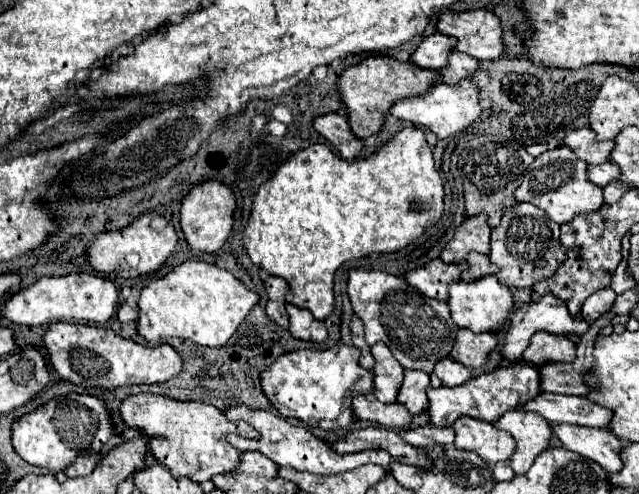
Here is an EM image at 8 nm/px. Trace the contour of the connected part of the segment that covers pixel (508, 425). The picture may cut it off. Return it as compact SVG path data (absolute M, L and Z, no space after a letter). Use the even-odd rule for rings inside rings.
M520 409L502 415L494 423L494 427L508 431L516 441L514 455L510 457L510 467L516 475L524 475L532 467L534 459L544 449L548 449L552 437L550 423L546 423L546 419L542 419L536 413L524 413Z

